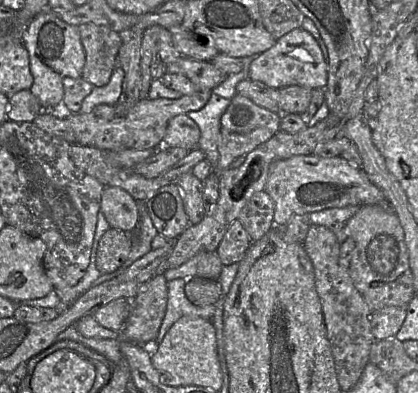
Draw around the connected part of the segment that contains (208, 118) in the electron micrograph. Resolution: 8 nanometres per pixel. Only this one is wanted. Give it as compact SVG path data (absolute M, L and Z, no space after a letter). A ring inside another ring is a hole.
M212 93L207 104L202 109L187 113L187 116L200 129L200 140L197 148L205 154L205 160L213 167L215 167L219 159L220 119L229 104L229 99Z

